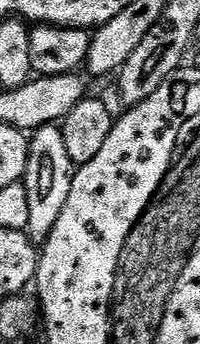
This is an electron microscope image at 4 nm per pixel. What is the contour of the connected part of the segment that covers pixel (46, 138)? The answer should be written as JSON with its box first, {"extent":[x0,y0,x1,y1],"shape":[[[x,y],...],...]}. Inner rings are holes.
{"extent":[25,124,73,240],"shape":[[[52,124],[34,131],[30,139],[25,185],[29,192],[29,224],[26,233],[32,239],[43,240],[50,234],[53,224],[57,224],[57,216],[65,208],[65,200],[69,200],[69,188],[73,177],[73,164],[69,160],[69,152],[65,152],[65,140],[62,129]]]}

